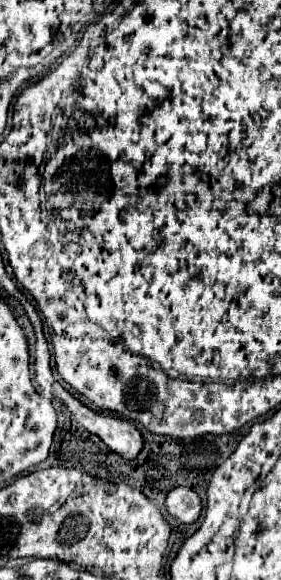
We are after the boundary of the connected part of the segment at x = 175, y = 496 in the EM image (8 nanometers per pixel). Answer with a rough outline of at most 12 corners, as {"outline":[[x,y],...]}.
{"outline":[[177,486],[165,508],[173,518],[193,524],[201,500],[191,488]]}

